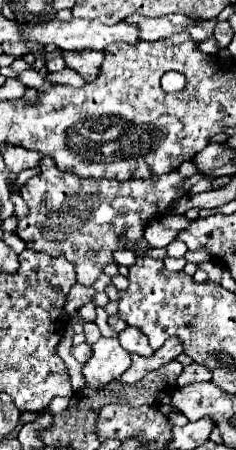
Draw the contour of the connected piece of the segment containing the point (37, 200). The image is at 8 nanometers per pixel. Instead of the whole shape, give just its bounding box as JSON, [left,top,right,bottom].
[17,157,185,287]

